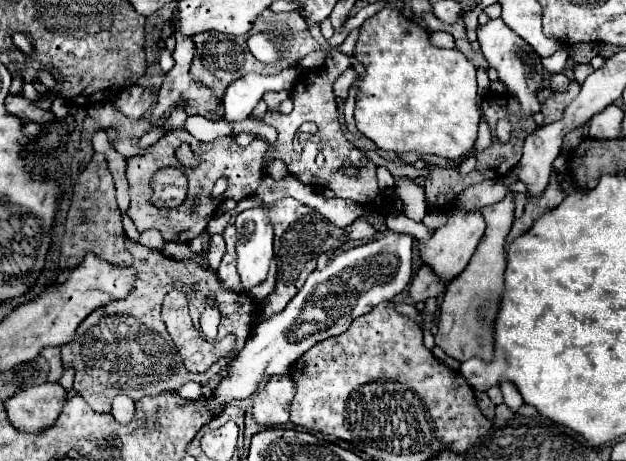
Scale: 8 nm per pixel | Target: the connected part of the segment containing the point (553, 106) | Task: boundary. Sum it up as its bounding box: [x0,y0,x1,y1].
[541,81,581,125]

